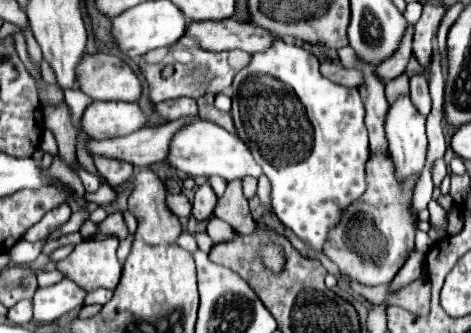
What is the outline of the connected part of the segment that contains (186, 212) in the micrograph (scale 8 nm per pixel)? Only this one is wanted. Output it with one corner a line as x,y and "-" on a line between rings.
167,194
167,206
179,218
189,218
191,216
191,204
185,198
185,194

